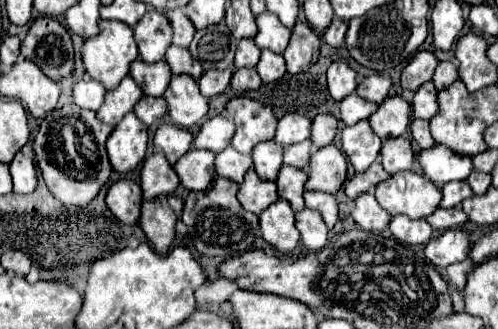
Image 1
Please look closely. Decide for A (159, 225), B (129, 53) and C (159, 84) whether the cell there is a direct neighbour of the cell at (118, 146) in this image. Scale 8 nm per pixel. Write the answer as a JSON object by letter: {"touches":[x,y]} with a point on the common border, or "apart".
{"A":"apart","B":"apart","C":"apart"}

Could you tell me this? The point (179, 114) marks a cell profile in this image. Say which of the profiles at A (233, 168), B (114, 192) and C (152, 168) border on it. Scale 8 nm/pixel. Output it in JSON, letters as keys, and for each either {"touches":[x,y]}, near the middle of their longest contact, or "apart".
{"A":"apart","B":"apart","C":"apart"}

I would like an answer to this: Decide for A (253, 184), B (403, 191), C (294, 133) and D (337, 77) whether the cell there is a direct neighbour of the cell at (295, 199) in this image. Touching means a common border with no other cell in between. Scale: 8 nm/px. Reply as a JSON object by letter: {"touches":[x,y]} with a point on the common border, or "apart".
{"A":{"touches":[277,189]},"B":"apart","C":"apart","D":"apart"}

